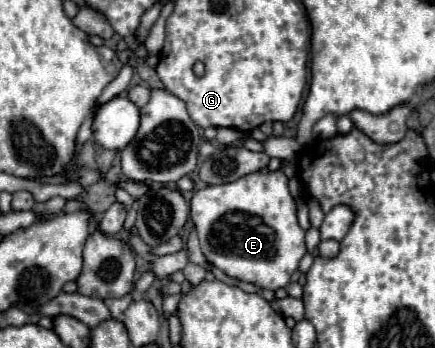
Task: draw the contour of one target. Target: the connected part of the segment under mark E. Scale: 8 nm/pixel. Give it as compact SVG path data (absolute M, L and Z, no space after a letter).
M260 171L228 185L204 187L194 191L190 205L202 253L212 265L230 277L272 291L290 283L292 273L306 255L306 247L304 231L296 219L296 203L288 191L284 173Z

